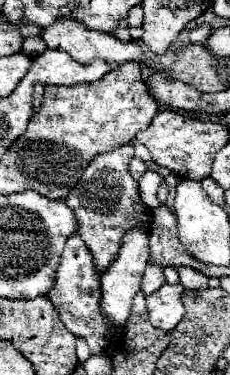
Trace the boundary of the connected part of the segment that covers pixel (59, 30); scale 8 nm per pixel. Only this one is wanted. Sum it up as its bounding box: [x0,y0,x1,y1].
[45,18,143,62]

